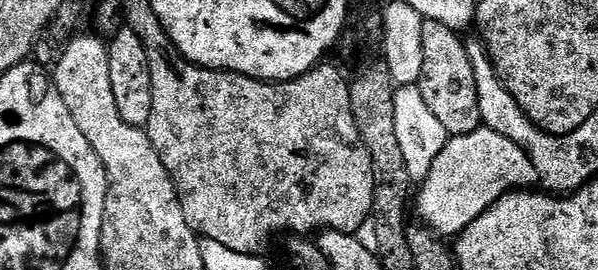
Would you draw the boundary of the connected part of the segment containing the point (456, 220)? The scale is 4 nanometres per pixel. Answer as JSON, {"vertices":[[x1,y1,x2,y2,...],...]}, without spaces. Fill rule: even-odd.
{"vertices":[[481,126,475,132,448,139,428,176,418,185,413,208,432,232,455,238,501,197,512,190,530,189,536,180,533,162,517,142]]}

